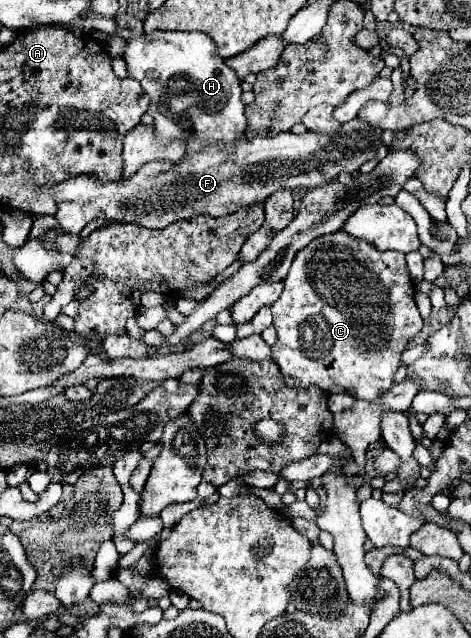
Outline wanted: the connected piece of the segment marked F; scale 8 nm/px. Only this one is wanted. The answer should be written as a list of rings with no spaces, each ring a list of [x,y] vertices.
[[[354,118],[342,124],[334,136],[314,132],[296,136],[292,132],[284,132],[274,138],[244,138],[236,144],[234,156],[222,156],[222,152],[210,144],[192,160],[150,162],[134,176],[120,178],[116,182],[100,182],[94,180],[94,176],[74,176],[50,188],[58,206],[56,222],[68,234],[78,234],[90,220],[96,218],[134,222],[144,228],[158,230],[200,214],[220,218],[236,212],[238,208],[264,202],[280,188],[310,190],[334,180],[342,172],[354,174],[366,160],[376,156],[376,150],[382,146],[380,134],[380,128],[370,128],[364,120]]]

